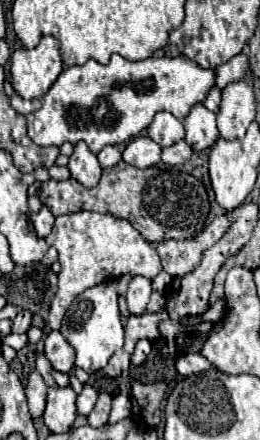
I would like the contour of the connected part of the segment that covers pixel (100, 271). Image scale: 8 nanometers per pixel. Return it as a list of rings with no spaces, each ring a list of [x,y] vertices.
[[[79,211],[73,215],[61,215],[55,219],[53,231],[45,237],[47,245],[59,251],[59,289],[51,301],[49,309],[49,327],[59,329],[61,319],[71,305],[71,301],[89,287],[103,283],[105,279],[117,279],[125,273],[143,275],[153,279],[161,271],[161,261],[151,243],[147,243],[141,233],[125,219],[113,215]]]

